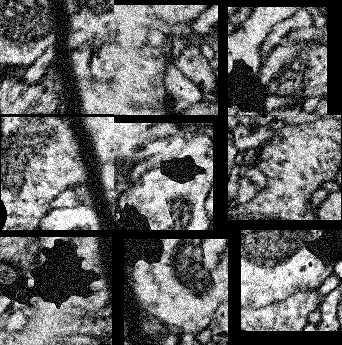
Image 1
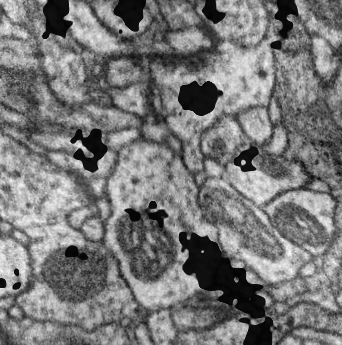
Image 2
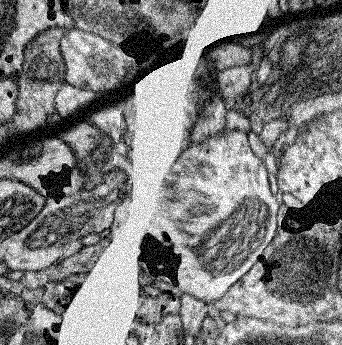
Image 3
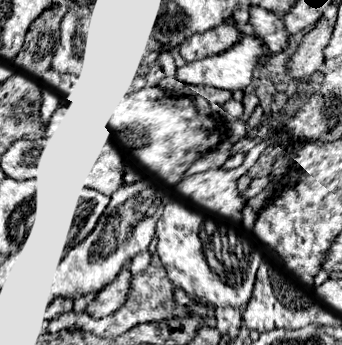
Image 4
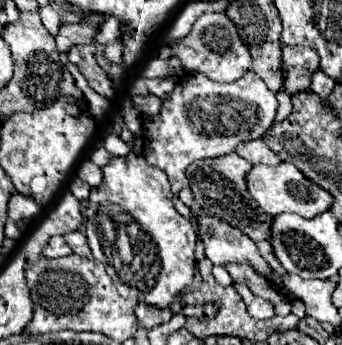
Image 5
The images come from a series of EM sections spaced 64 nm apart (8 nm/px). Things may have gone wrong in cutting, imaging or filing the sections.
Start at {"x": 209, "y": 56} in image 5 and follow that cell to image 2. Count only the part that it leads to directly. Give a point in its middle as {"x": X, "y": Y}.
{"x": 240, "y": 14}

